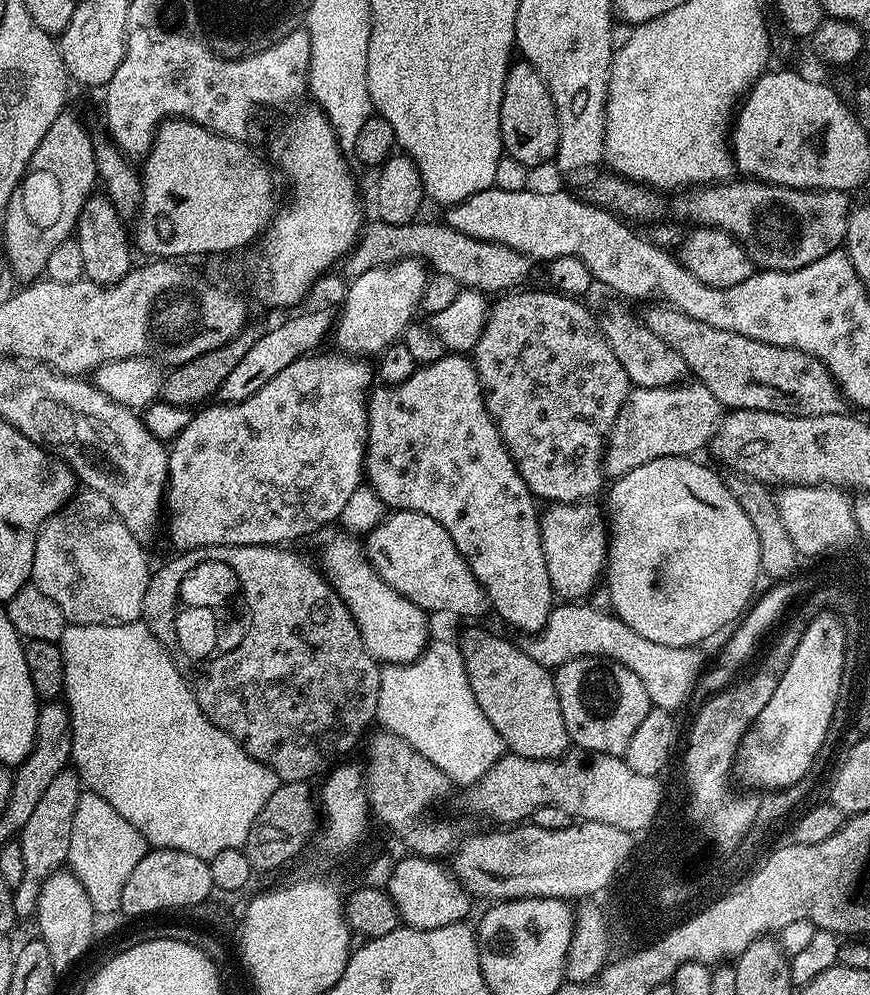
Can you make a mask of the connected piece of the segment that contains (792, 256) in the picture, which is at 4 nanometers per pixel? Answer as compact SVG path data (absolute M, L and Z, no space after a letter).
M733 178L715 186L692 186L680 200L680 212L696 220L700 226L715 226L726 230L735 240L739 240L746 254L752 259L757 269L769 272L789 272L826 254L837 251L844 243L846 222L850 211L850 199L847 192L817 192L815 188L787 188L777 184L767 184L751 178Z

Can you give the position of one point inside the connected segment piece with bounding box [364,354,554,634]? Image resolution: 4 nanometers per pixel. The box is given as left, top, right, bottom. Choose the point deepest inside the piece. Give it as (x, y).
(433, 449)

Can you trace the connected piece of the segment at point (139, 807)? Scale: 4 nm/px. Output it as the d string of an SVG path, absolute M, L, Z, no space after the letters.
M144 622L131 624L68 624L64 629L59 646L62 650L62 662L64 663L64 690L63 703L68 705L70 722L72 723L72 759L74 771L80 775L81 785L87 791L98 794L134 826L148 841L153 849L169 848L170 850L182 850L186 854L194 854L198 858L210 861L222 850L231 848L243 848L246 838L250 834L250 826L254 826L254 818L262 814L262 806L270 802L270 794L281 785L281 780L262 762L252 760L246 750L227 732L225 728L214 726L210 717L200 709L196 695L188 687L184 674L176 668L176 662L172 660L169 649L160 645L160 640L152 632L153 629Z

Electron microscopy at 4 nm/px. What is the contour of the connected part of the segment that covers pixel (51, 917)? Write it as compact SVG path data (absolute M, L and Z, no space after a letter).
M70 870L50 874L40 887L38 906L34 923L40 927L39 939L43 940L46 950L50 950L50 962L54 962L57 973L64 974L71 964L76 964L92 947L94 934L94 914L90 897L82 890L82 882Z

